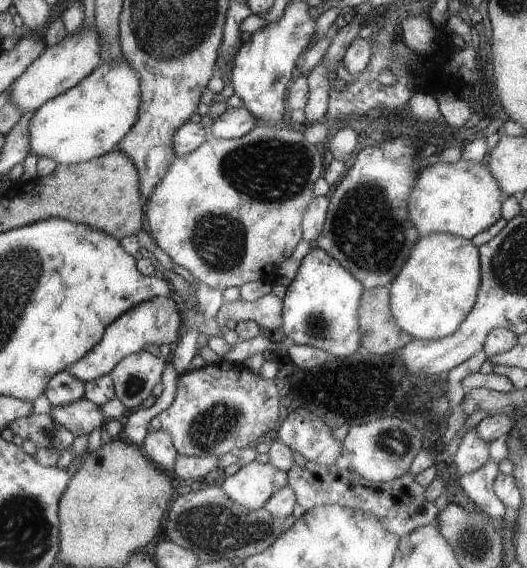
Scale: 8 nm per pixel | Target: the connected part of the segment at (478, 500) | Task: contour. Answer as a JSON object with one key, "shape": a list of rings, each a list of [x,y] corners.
{"shape":[[[490,459],[482,469],[458,477],[458,484],[469,500],[502,524],[502,518],[508,513],[508,508],[495,490],[496,479],[501,473],[500,467],[501,464],[497,465]]]}

